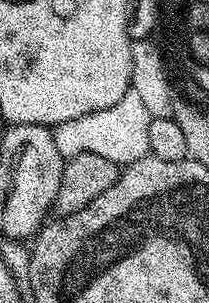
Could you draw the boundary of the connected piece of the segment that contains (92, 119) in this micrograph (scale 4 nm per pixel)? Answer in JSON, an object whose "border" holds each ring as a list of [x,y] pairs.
{"border":[[[132,90],[123,94],[115,106],[107,106],[107,110],[99,110],[95,114],[83,114],[83,118],[71,118],[71,122],[63,122],[53,128],[55,146],[65,160],[75,158],[75,154],[100,154],[103,158],[111,158],[119,166],[135,162],[149,155],[147,142],[147,126],[150,116],[147,106],[139,99],[139,94]]]}

